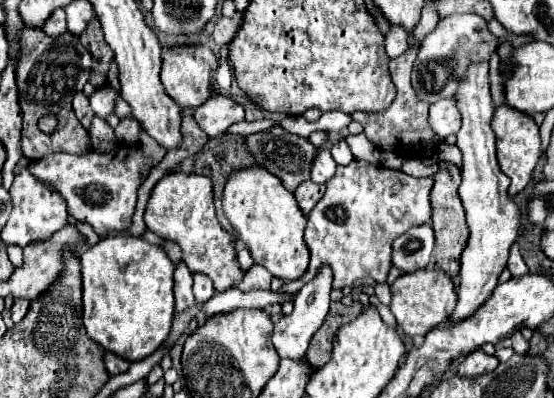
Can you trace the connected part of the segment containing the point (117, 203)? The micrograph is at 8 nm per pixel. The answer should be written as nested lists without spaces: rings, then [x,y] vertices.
[[[146,131],[140,133],[138,145],[122,147],[120,143],[100,153],[96,149],[86,151],[86,155],[68,155],[68,153],[54,153],[42,159],[30,161],[30,173],[54,187],[68,205],[68,215],[72,215],[80,223],[88,223],[100,237],[106,237],[114,231],[126,231],[132,225],[132,215],[136,207],[136,193],[144,179],[148,177],[150,169],[158,165],[166,155],[166,149],[158,145]]]

